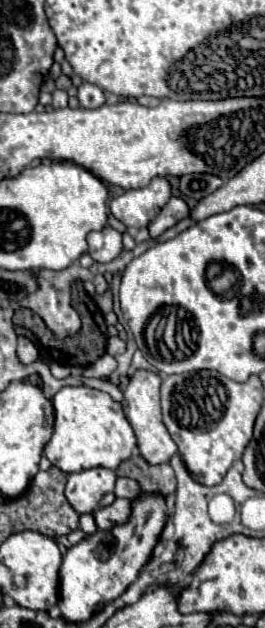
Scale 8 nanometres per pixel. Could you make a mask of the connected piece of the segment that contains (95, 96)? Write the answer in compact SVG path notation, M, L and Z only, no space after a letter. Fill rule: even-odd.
M83 82L79 86L79 104L83 108L99 108L101 104L105 104L105 94L99 86L95 84L89 84L89 82Z

